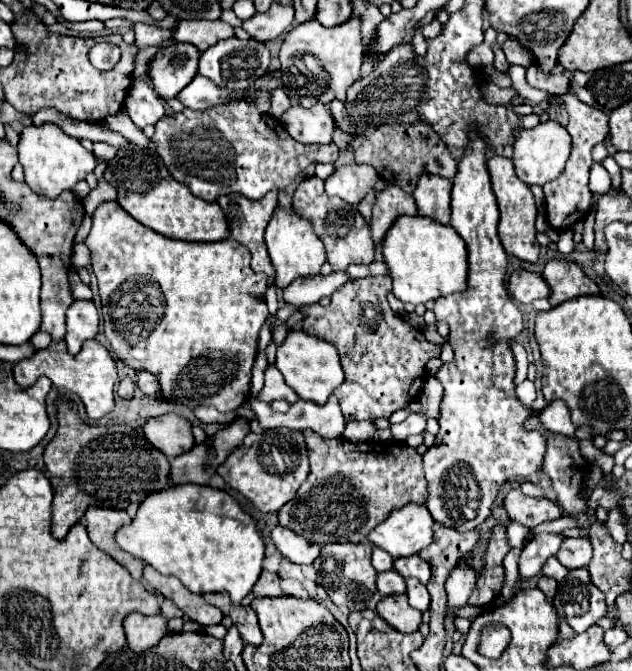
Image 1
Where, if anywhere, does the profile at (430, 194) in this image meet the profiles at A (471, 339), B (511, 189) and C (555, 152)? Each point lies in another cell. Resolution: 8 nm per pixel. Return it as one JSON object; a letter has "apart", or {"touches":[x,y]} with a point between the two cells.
{"A":{"touches":[450,202]},"B":"apart","C":"apart"}

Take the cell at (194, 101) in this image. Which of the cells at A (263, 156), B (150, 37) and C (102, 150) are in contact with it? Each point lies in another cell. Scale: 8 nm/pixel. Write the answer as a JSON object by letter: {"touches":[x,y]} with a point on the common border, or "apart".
{"A":{"touches":[205,109]},"B":"apart","C":"apart"}

